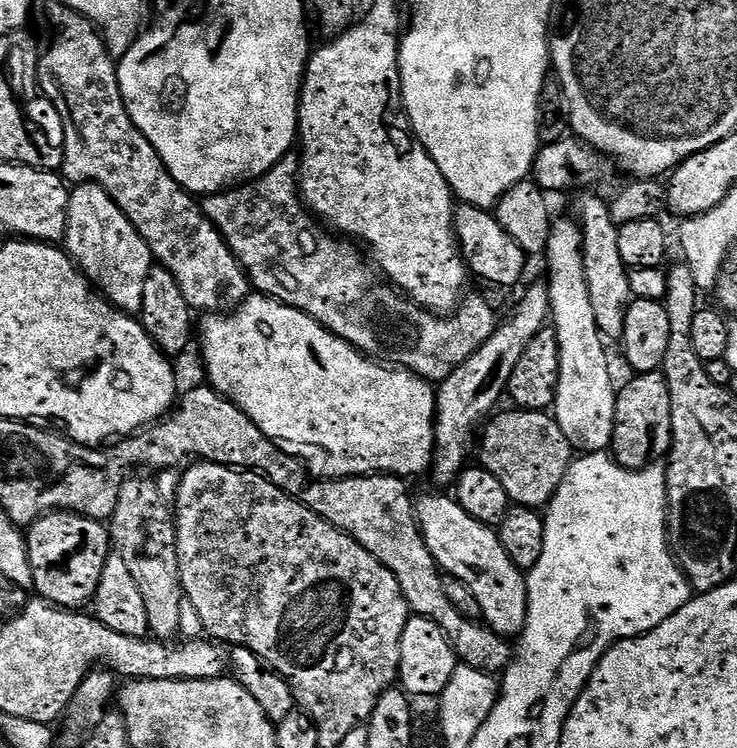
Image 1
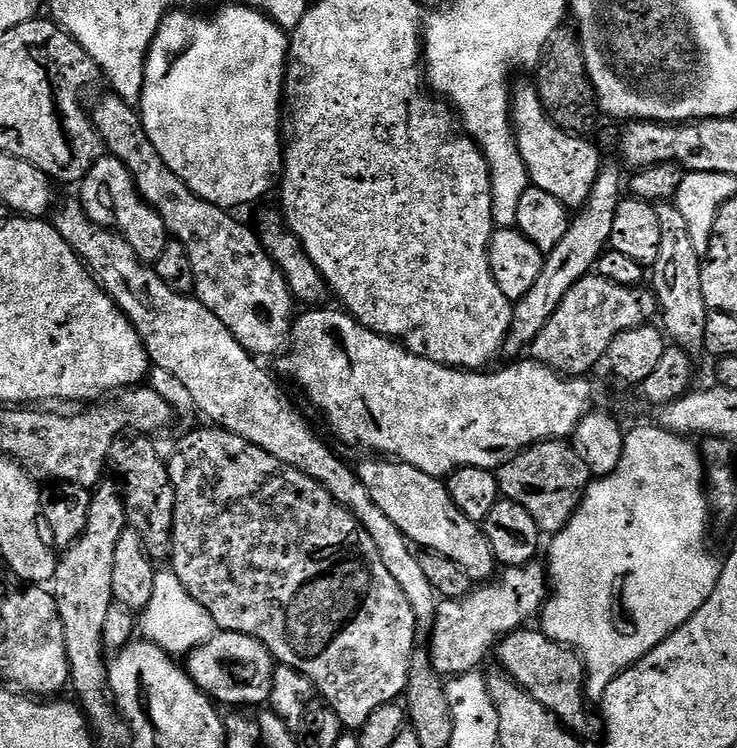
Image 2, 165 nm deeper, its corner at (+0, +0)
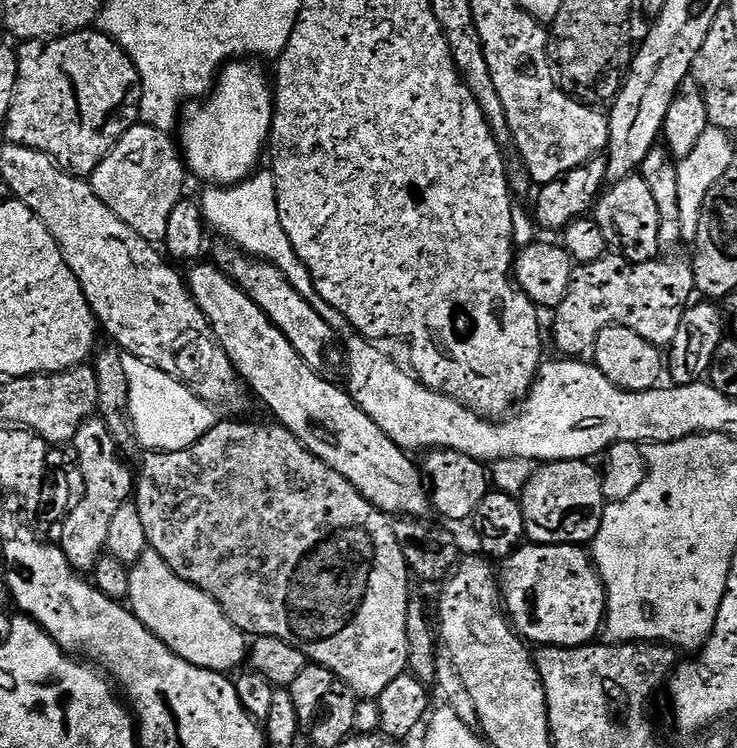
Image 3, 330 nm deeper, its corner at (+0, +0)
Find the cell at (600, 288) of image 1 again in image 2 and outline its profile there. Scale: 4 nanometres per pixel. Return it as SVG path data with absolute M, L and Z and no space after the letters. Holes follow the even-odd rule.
M517 79L510 88L512 130L516 134L516 145L522 154L522 162L528 171L531 187L546 190L546 194L558 198L558 202L562 202L570 210L579 210L583 208L585 202L588 201L590 190L594 190L594 182L598 178L602 167L600 152L588 141L591 139L585 138L584 136L575 136L572 132L562 130L549 118L546 114L546 110L542 106L535 83L533 83L531 79L518 80L519 79Z

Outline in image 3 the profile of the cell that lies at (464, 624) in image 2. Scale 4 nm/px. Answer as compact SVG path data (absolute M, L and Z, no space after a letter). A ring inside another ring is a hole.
M525 543L499 565L498 579L512 627L525 641L536 646L577 648L601 635L608 599L600 573L583 547Z

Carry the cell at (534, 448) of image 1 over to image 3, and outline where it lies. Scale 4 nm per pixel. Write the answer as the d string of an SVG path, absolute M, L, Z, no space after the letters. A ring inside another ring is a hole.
M553 460L544 462L535 469L533 475L518 493L521 506L524 534L534 544L574 544L591 545L602 526L602 514L606 499L603 496L601 473L591 468L588 460Z

